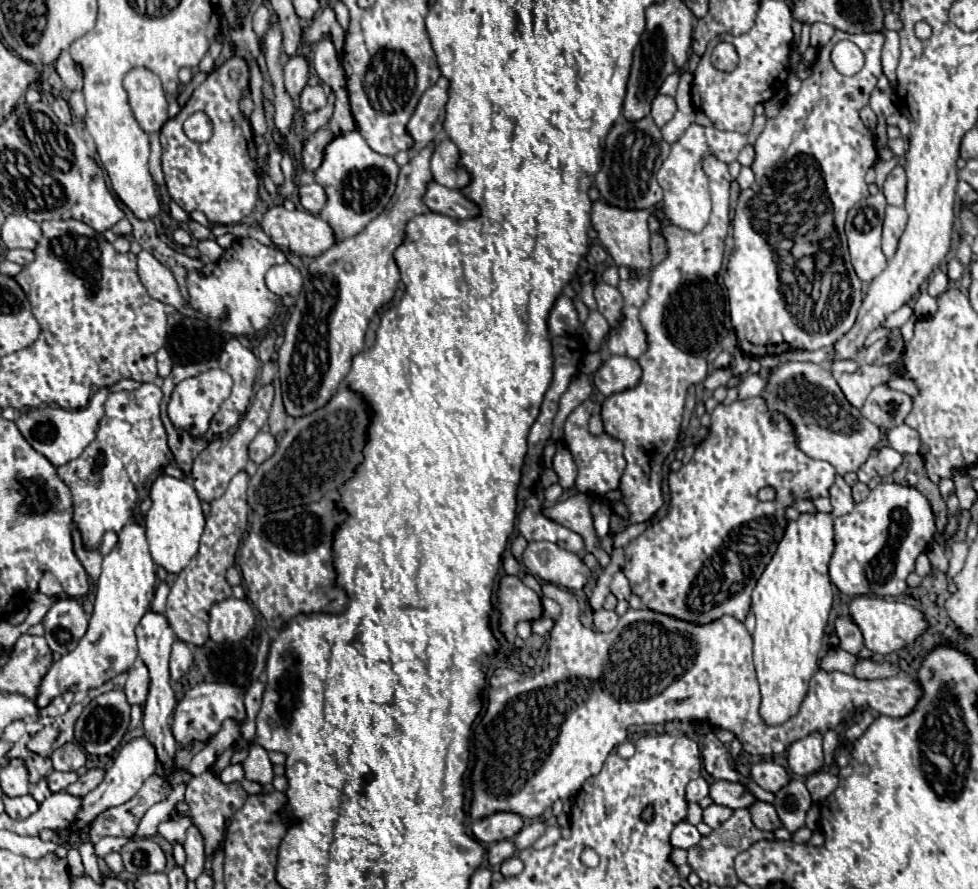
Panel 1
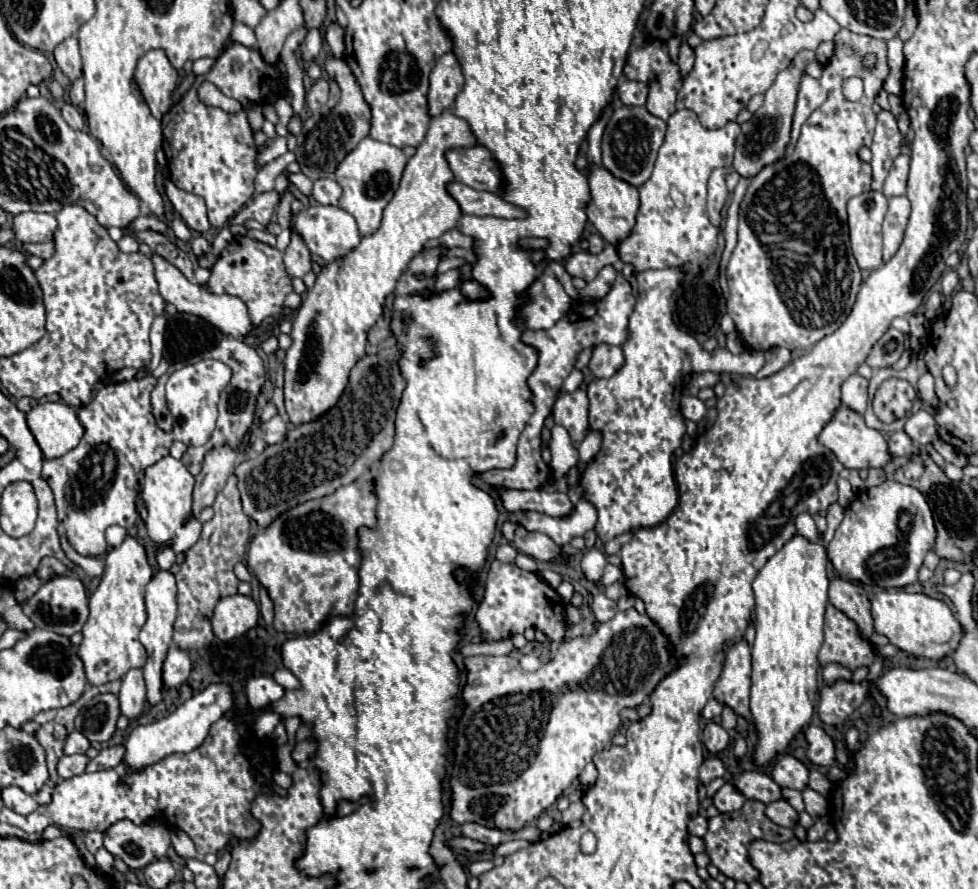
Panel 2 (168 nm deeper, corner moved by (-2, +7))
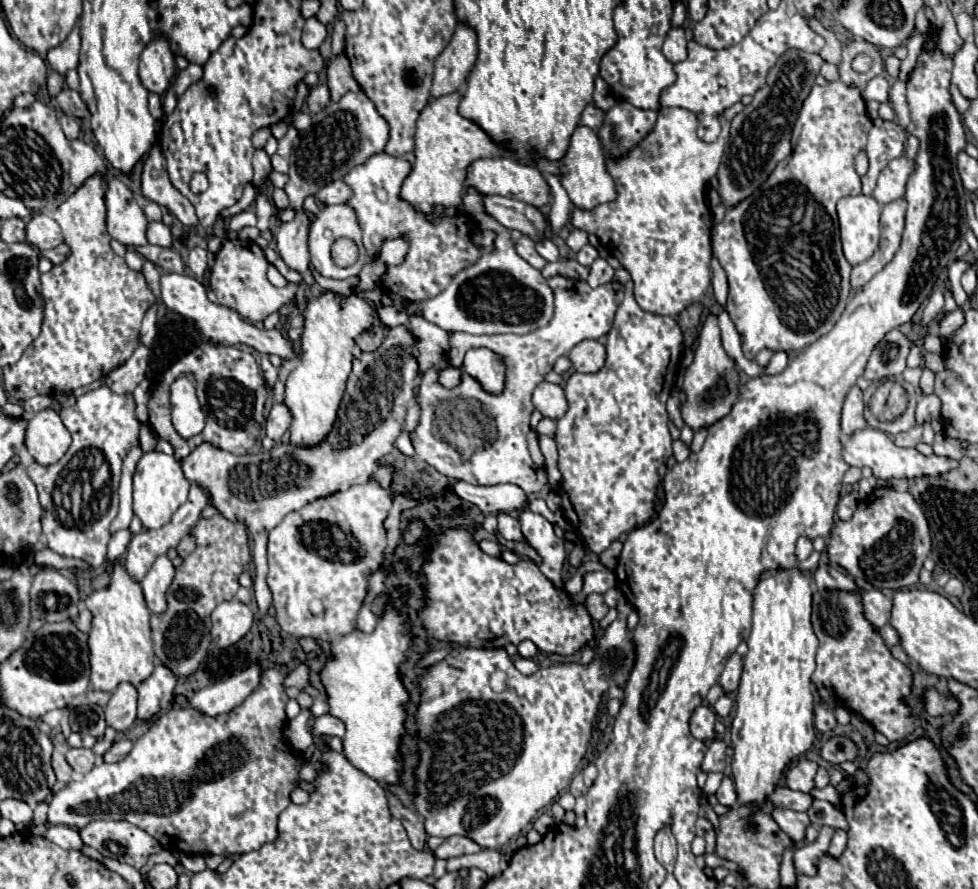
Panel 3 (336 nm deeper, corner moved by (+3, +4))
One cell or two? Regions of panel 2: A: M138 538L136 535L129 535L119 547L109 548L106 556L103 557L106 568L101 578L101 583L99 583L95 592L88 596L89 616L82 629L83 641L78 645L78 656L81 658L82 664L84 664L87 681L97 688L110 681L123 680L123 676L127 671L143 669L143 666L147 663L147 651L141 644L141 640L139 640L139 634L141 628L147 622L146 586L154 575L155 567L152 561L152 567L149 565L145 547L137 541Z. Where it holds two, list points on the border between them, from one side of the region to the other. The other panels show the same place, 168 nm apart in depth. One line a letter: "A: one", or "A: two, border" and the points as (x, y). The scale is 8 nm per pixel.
A: one

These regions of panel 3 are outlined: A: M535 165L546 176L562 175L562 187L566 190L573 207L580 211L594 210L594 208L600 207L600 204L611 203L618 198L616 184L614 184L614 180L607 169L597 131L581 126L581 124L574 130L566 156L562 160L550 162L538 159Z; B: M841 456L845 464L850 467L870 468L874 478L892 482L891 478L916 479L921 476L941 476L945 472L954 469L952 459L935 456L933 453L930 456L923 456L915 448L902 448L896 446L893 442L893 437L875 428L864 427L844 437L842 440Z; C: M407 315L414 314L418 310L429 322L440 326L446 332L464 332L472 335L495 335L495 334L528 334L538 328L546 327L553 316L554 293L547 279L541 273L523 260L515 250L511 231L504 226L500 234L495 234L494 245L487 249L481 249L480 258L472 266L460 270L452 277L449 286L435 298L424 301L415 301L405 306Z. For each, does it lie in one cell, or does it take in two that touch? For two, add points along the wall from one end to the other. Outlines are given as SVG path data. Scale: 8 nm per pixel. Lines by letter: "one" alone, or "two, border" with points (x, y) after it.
A: one
B: one
C: one

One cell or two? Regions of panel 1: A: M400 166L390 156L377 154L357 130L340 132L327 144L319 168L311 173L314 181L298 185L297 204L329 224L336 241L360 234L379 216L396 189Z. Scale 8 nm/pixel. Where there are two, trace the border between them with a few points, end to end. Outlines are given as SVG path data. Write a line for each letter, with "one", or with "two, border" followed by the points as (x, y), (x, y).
A: two, border (313, 181), (323, 188), (326, 196), (326, 201), (317, 212), (318, 214)

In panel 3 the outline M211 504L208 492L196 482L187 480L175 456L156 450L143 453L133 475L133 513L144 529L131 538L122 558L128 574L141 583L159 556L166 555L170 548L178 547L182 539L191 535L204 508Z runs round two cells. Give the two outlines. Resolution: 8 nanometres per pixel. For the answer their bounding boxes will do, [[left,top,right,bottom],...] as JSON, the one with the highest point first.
[[133,450,191,530],[122,482,211,583]]

